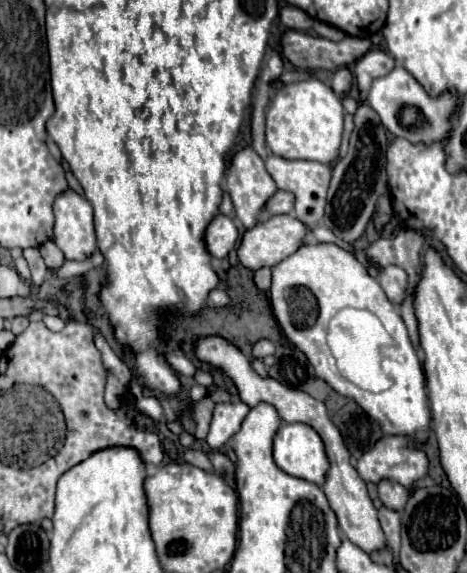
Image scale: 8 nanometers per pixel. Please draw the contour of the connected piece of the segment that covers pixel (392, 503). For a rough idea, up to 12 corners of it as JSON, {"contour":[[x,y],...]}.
{"contour":[[378,483],[378,497],[392,511],[402,513],[410,491],[400,483]]}

